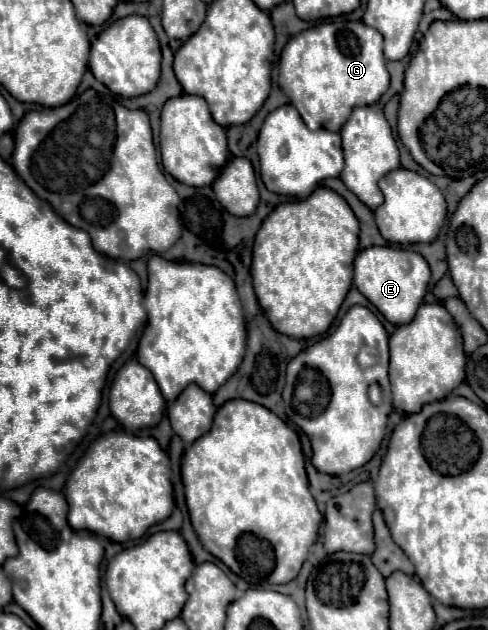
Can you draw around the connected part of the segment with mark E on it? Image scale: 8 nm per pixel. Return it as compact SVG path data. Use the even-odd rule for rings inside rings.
M369 246L361 250L355 258L353 284L355 288L391 322L405 324L413 320L417 306L423 302L427 284L431 278L429 264L425 258L411 250L391 248L391 246Z

